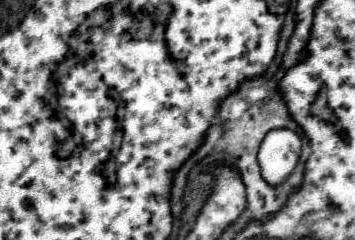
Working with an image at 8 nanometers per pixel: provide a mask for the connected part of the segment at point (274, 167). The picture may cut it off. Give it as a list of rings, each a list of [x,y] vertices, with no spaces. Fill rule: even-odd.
[[[270,131],[260,147],[258,161],[262,167],[262,177],[270,185],[282,183],[298,163],[302,141],[294,131]]]

